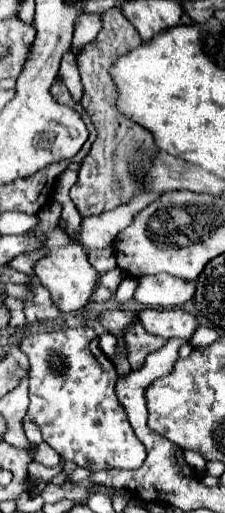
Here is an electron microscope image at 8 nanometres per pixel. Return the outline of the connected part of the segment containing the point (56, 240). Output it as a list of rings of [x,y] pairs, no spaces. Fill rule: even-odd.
[[[55,201],[55,213],[53,213],[53,203],[45,205],[37,213],[37,227],[27,233],[43,237],[39,249],[45,251],[45,255],[33,265],[35,277],[51,293],[53,303],[63,313],[71,313],[71,311],[77,311],[83,305],[87,305],[87,301],[97,285],[97,271],[89,265],[87,253],[83,251],[83,247],[79,243],[73,243],[73,239],[69,239],[69,235],[59,227],[59,215],[61,215],[61,205],[57,201]]]

